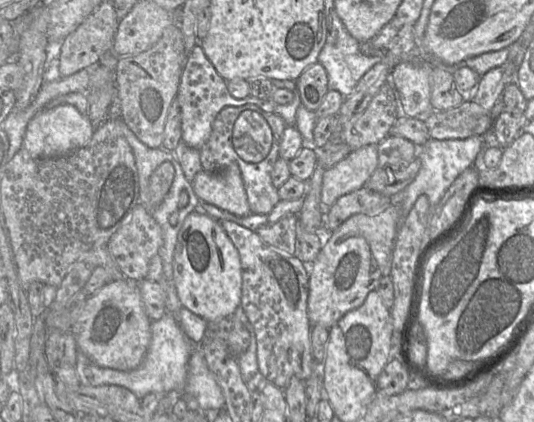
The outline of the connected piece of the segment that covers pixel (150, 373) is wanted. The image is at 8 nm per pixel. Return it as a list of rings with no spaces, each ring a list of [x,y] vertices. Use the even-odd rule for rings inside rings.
[[[166,313],[161,319],[151,321],[152,337],[141,365],[133,370],[121,371],[101,367],[81,350],[77,353],[76,371],[82,385],[103,386],[117,385],[132,391],[140,400],[149,393],[160,395],[170,391],[184,392],[188,376],[191,353],[198,347],[185,334],[177,317]]]

